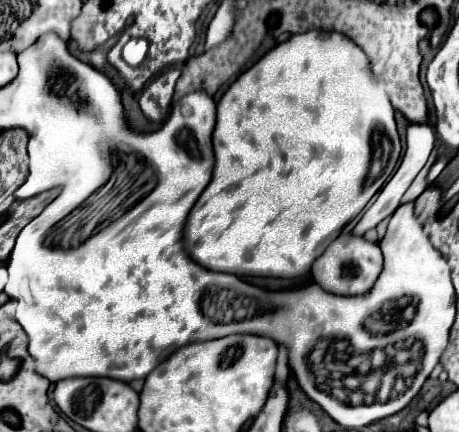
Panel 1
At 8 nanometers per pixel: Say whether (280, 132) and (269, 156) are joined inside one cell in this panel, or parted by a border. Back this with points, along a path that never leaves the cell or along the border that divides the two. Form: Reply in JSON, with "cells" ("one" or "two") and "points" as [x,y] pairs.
{"cells":"one","points":[[266,134]]}

